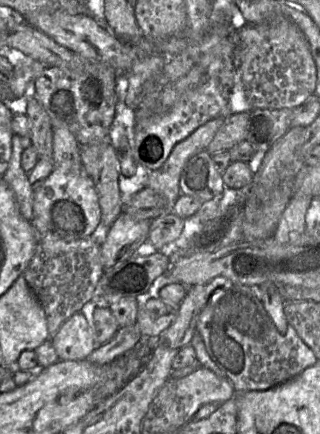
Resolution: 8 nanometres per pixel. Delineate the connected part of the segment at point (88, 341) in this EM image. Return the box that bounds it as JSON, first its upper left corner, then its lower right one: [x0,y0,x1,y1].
[51,312,97,361]

